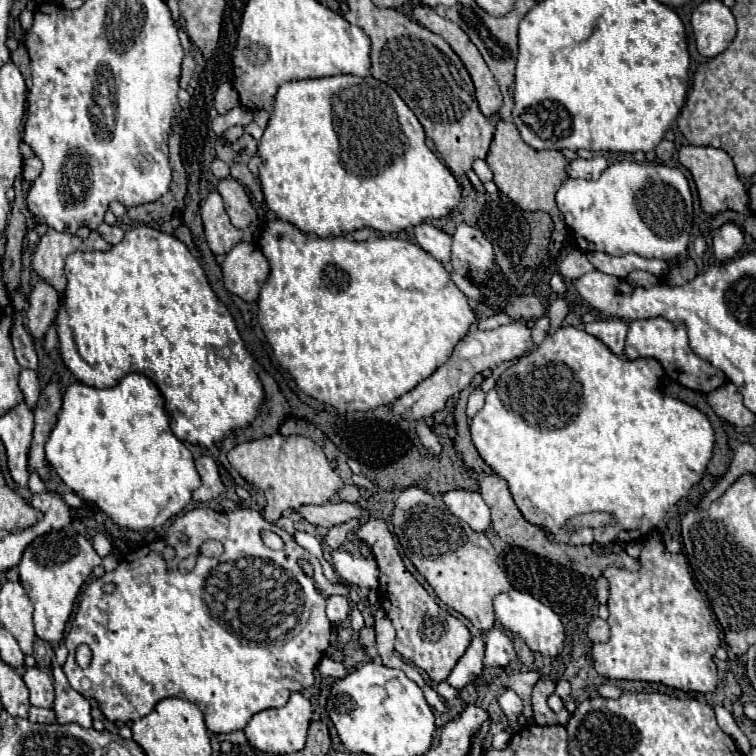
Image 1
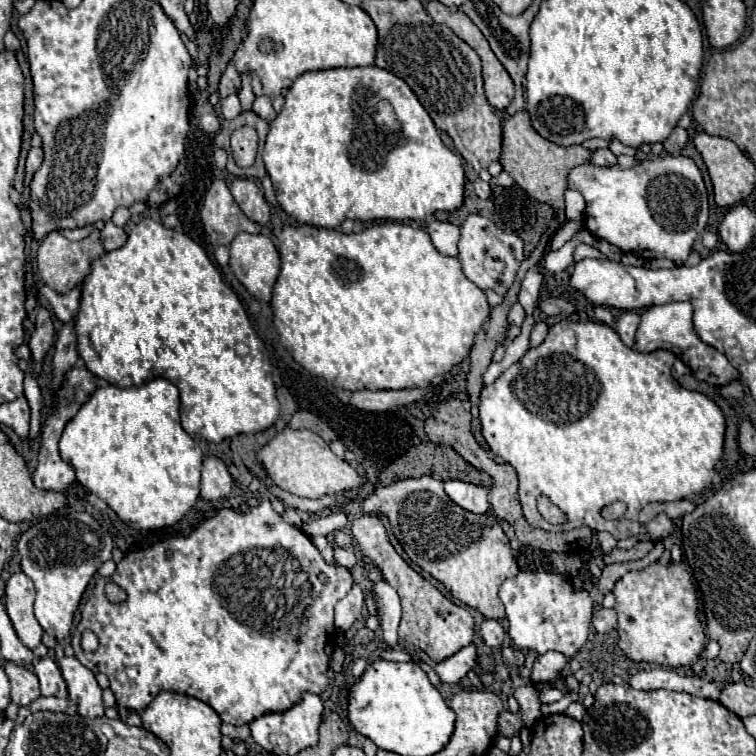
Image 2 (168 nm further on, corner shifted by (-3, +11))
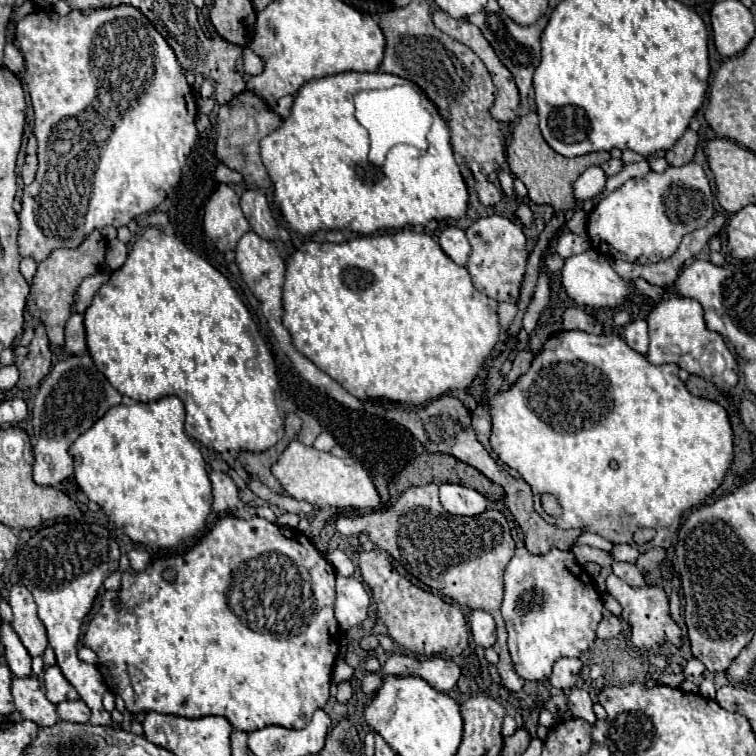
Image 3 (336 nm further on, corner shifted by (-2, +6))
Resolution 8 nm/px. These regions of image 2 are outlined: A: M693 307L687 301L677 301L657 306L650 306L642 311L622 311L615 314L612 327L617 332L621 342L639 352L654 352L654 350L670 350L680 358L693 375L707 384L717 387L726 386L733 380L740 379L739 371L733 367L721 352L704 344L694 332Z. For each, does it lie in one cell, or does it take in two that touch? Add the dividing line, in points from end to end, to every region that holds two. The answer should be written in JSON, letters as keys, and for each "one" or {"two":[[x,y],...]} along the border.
{"A":{"two":[[639,312],[639,323],[634,335],[634,347]]}}

